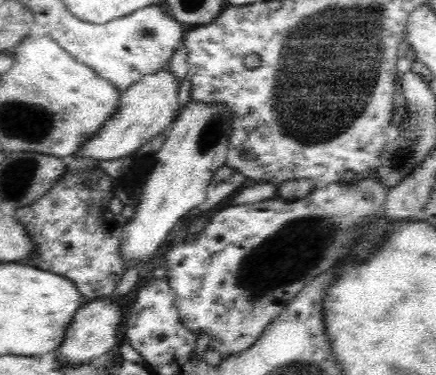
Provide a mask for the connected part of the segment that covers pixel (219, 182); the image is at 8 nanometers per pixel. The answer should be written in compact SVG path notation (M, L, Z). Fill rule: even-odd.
M222 166L220 170L216 170L214 178L210 180L210 184L206 188L206 200L194 212L206 212L206 210L216 208L220 202L224 202L226 198L236 194L236 190L242 188L244 180L246 178L238 170Z

